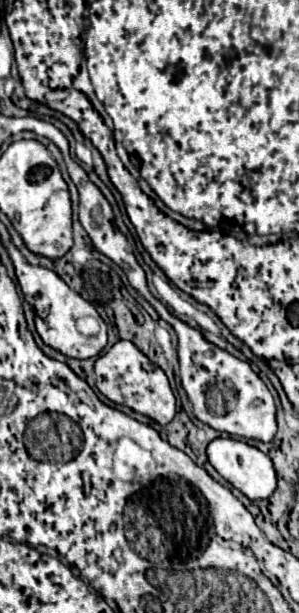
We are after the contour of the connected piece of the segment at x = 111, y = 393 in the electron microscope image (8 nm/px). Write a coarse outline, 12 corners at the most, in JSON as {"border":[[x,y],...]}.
{"border":[[130,340],[94,362],[96,388],[162,426],[176,398]]}

